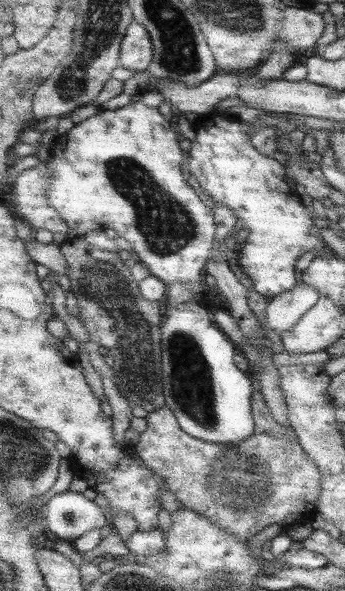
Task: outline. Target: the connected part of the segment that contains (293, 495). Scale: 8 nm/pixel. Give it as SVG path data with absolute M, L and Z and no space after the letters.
M254 391L251 401L251 412L254 418L253 434L235 443L235 446L220 446L196 439L180 429L173 411L164 406L153 412L148 412L145 431L138 434L136 443L139 458L158 474L166 487L184 509L191 509L207 517L220 526L220 529L232 533L236 539L247 541L274 523L285 523L288 527L311 522L318 511L317 503L321 492L321 475L318 466L306 455L298 443L297 435L290 426L278 423L270 413L260 392Z

